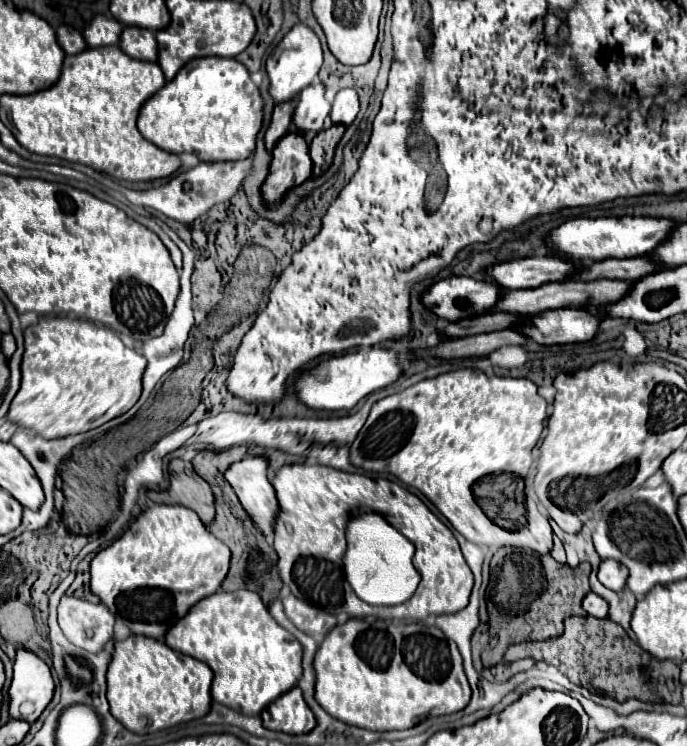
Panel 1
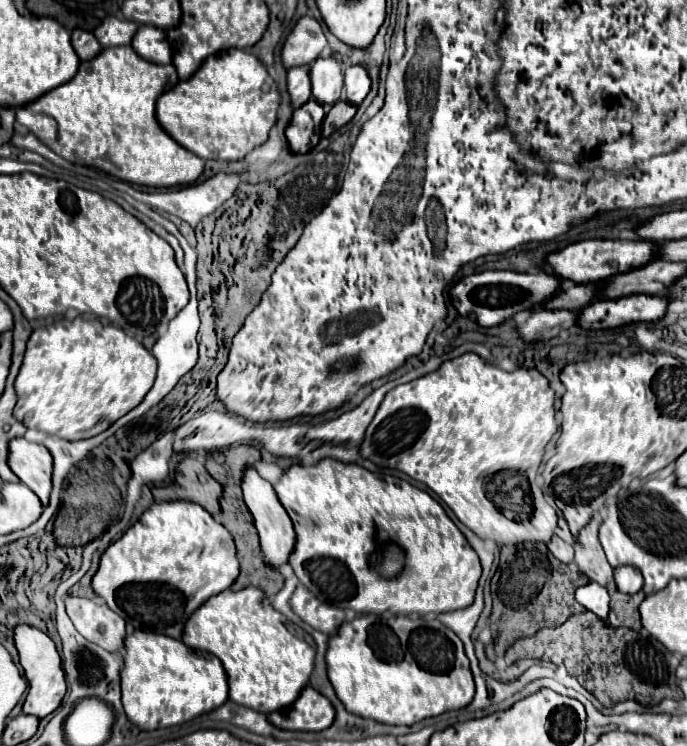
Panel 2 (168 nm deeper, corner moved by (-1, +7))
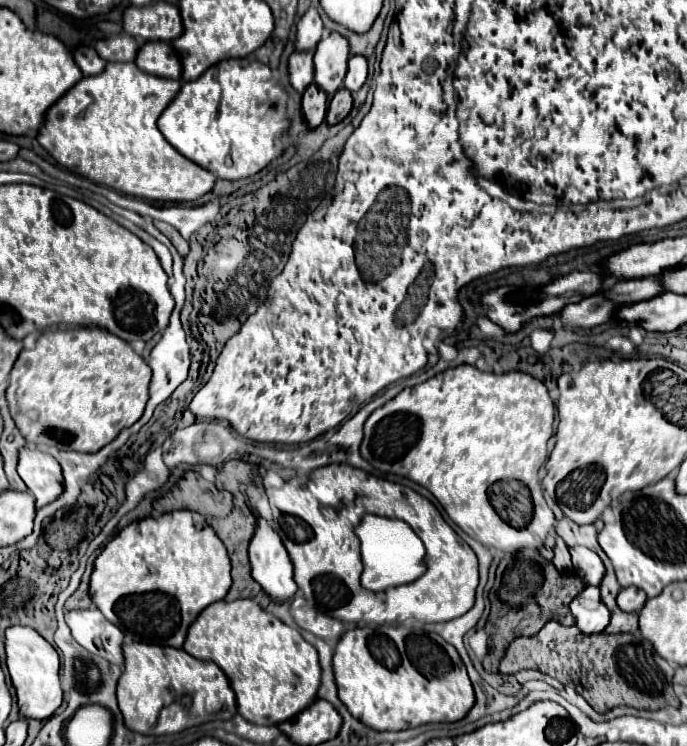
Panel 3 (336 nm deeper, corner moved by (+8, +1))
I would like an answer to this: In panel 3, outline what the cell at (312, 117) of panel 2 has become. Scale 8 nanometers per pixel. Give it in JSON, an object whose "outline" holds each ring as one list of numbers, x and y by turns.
{"outline":[[312,83,302,95,302,117,310,129,316,129,326,115,326,95]]}

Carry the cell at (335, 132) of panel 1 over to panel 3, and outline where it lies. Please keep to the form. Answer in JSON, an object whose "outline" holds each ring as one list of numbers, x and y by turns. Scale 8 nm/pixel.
{"outline":[[346,89,338,91,328,105,326,119,324,119,326,125,338,125,350,113,350,109,352,109,352,95]]}

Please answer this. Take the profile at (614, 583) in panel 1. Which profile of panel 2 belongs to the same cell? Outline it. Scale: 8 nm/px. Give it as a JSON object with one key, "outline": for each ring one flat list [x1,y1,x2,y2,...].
{"outline":[[617,567,615,569,615,583,621,593,635,595,643,587,643,575,639,575,639,571,635,571,631,567]]}

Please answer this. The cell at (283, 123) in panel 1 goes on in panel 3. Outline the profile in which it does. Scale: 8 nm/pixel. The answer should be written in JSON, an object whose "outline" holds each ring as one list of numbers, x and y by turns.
{"outline":[[292,53,288,59,288,77,290,77,292,89,296,93,304,93,314,77,312,55,310,53]]}

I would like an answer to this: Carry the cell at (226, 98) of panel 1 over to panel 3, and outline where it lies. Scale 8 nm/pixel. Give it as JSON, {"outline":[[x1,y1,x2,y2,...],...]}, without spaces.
{"outline":[[252,57,226,59,206,69,206,73,202,73,202,77,198,77,196,81,184,83,180,87,180,93,158,117,158,129,178,153,188,157,196,165,212,171,220,179,246,179,258,173,282,153,276,147,276,141,282,139,282,135,290,127,290,121,286,119,286,103,288,93,274,81,268,65]]}

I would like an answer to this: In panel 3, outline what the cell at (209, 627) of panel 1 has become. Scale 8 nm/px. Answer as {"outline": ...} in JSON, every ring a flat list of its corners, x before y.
{"outline":[[252,599,208,605,190,625,182,649,196,659,216,663,226,673,236,695,236,709,250,723,282,723,316,699,320,685,316,649,306,643,296,629,284,625]]}

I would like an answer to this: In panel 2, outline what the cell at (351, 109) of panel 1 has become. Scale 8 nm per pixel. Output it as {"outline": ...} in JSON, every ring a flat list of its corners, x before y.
{"outline":[[351,65,345,69,345,89,349,103,359,105,369,93,369,87,371,87,371,79,363,65]]}

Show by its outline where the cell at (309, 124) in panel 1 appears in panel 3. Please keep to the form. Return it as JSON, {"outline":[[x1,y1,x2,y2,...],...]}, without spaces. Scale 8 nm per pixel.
{"outline":[[338,33,324,37,314,53,314,83,322,85,322,91,330,97,344,81,348,61,348,43]]}

